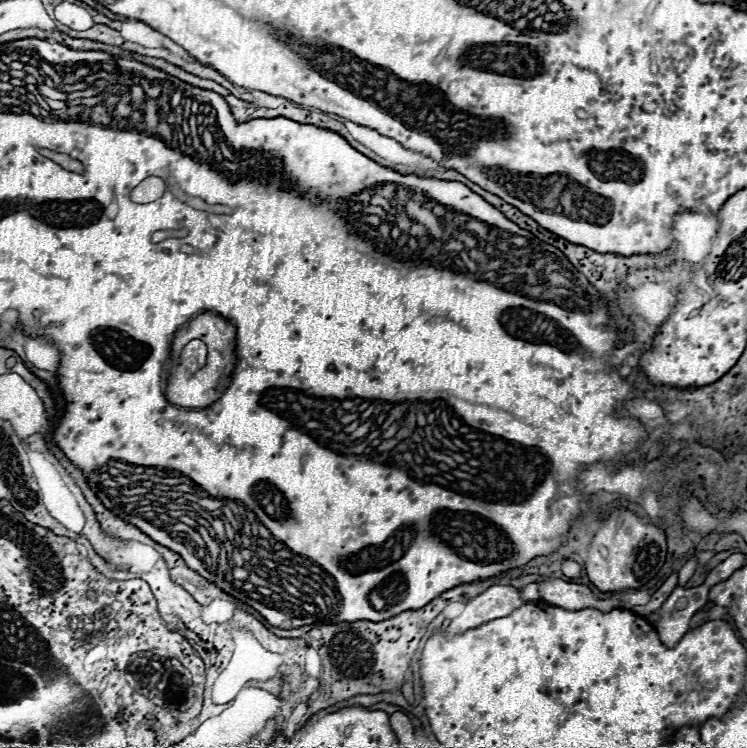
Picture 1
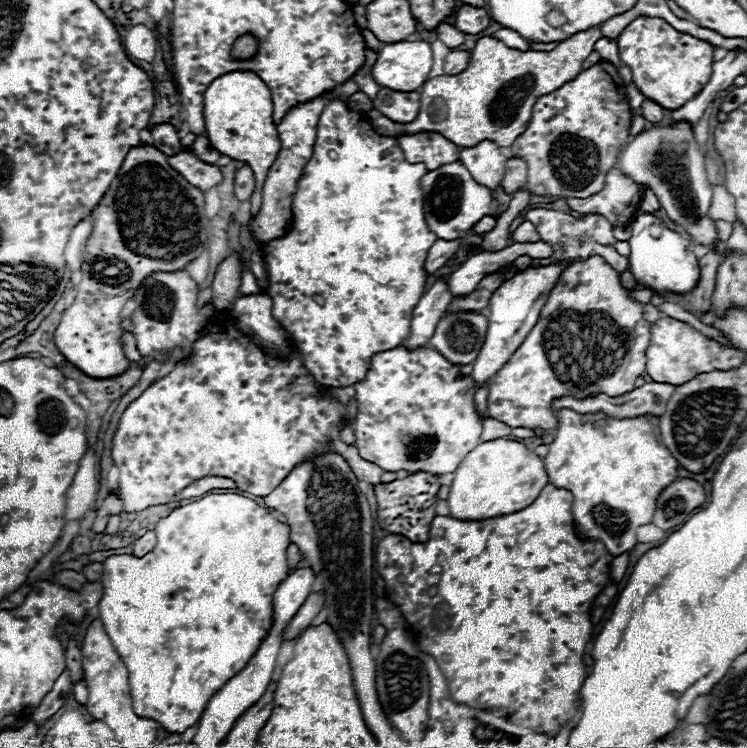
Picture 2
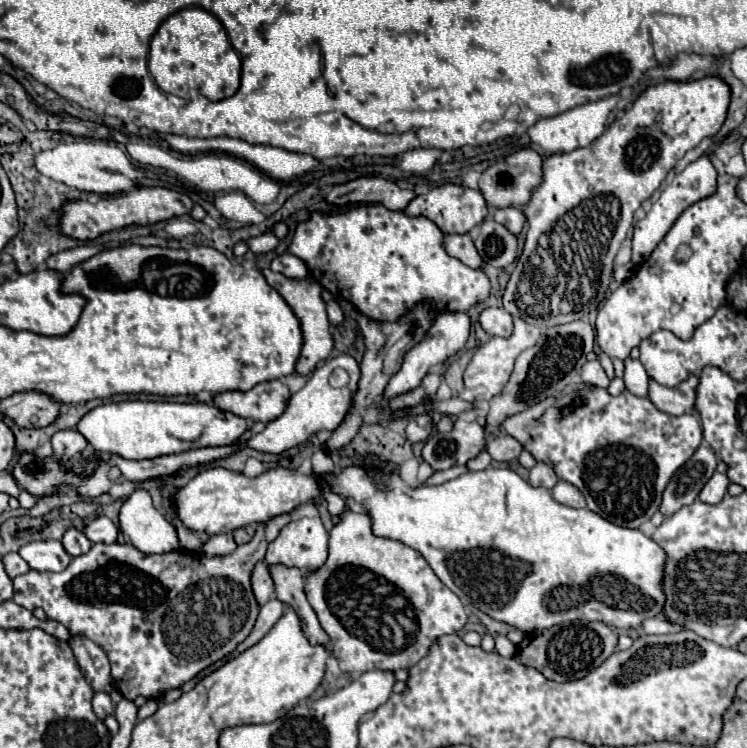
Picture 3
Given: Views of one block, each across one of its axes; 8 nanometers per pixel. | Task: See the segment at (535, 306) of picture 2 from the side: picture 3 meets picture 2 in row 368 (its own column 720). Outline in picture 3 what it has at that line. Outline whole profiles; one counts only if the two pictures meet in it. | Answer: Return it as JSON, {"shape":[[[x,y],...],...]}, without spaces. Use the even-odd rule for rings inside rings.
{"shape":[[[714,472],[714,476],[700,490],[700,496],[698,498],[704,500],[704,502],[708,502],[708,504],[718,504],[724,498],[724,494],[726,494],[728,484],[730,484],[730,480],[726,478],[726,474]]]}

